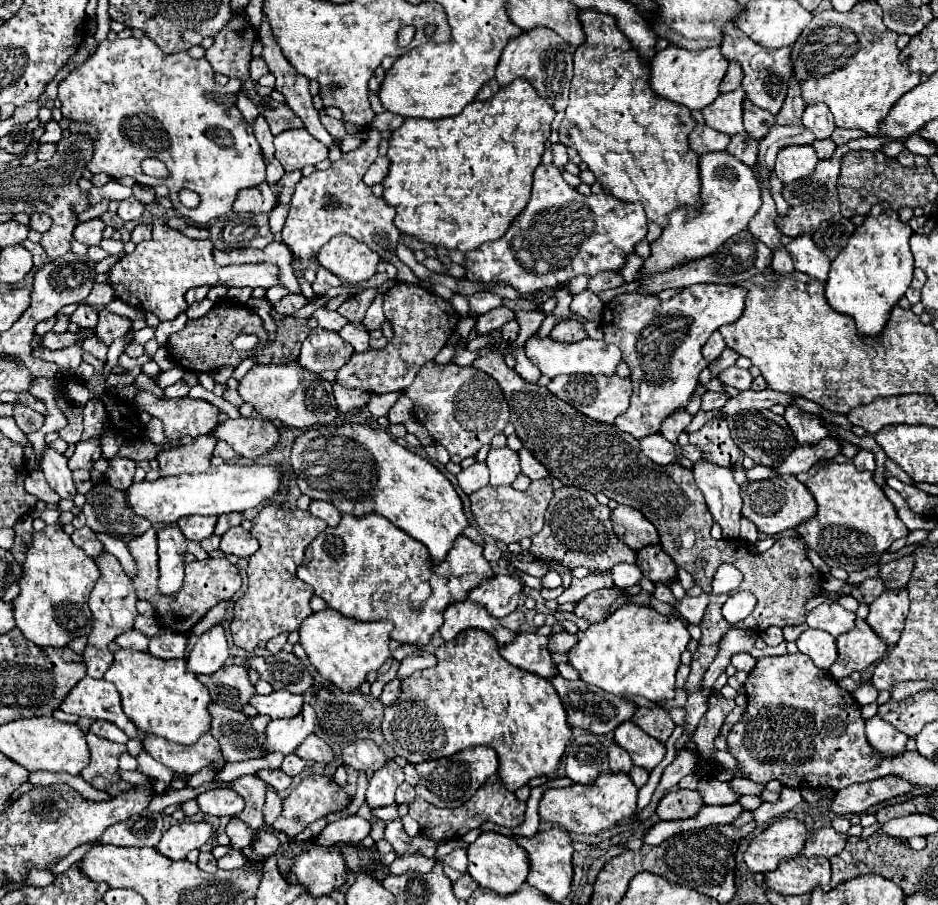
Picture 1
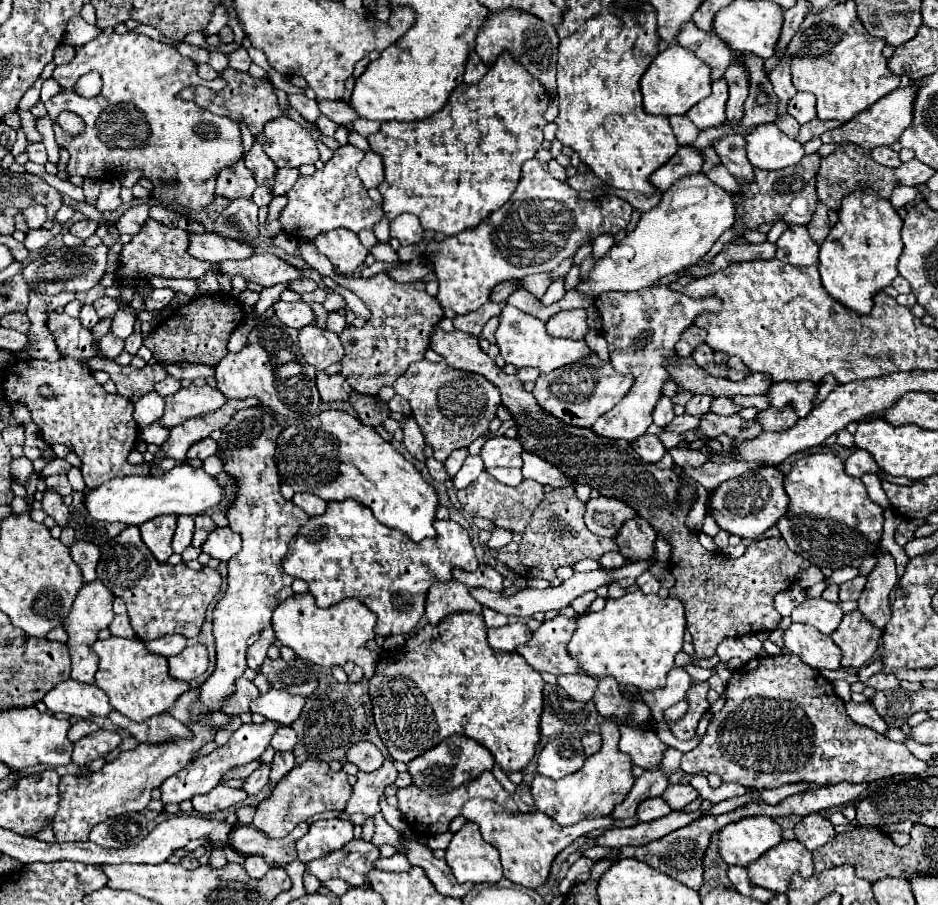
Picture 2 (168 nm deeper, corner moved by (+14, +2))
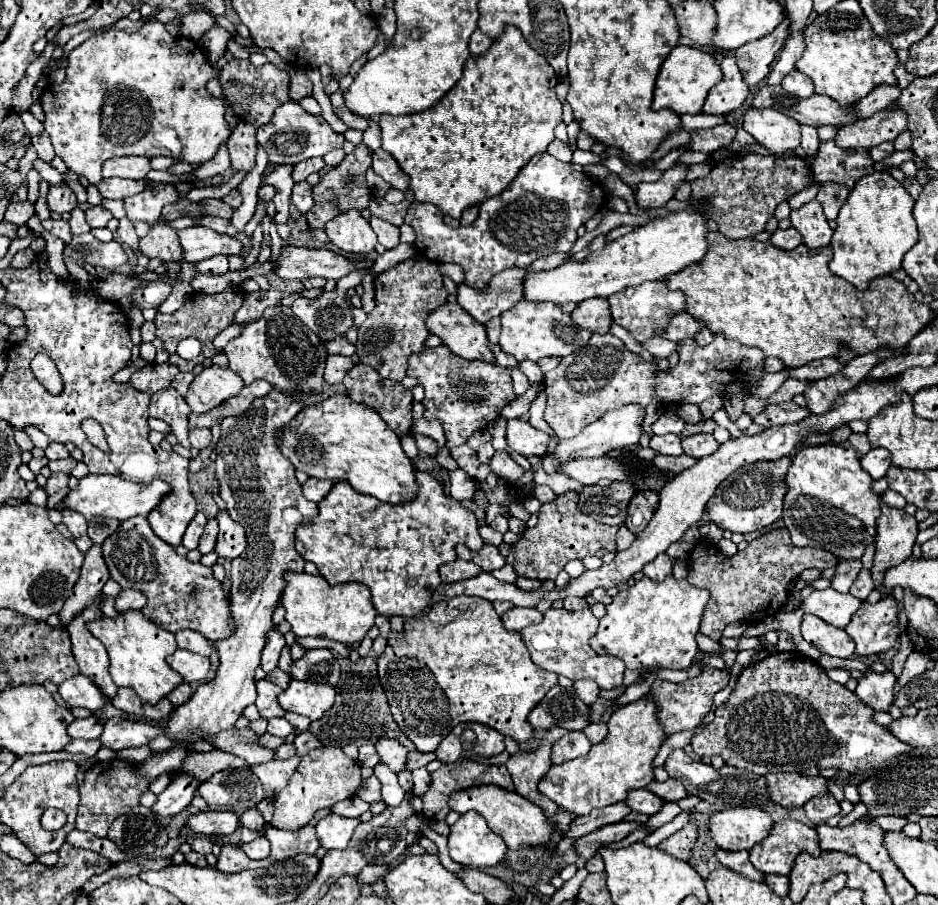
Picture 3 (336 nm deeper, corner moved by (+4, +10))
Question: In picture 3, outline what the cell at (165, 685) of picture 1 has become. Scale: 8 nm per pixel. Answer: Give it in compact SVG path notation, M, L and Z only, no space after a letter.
M126 612L118 618L102 618L86 624L90 632L104 642L110 656L110 674L118 688L132 688L142 702L156 706L162 698L166 698L178 684L182 684L182 676L170 670L166 658L176 652L174 634L164 632L154 626L142 612Z

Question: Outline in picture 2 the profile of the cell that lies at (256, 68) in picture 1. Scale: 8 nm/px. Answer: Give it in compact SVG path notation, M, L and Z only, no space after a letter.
M238 48L234 50L230 56L228 56L228 66L234 68L234 70L240 70L240 72L248 72L248 66L250 66L250 58L248 58L248 52L246 48Z

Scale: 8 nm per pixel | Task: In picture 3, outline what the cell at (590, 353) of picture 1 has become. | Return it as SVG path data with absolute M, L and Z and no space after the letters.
M520 300L516 302L510 310L506 310L502 316L502 334L500 334L500 346L504 352L512 354L518 362L522 360L532 360L532 362L538 362L540 358L544 356L556 356L556 358L564 358L568 354L572 354L574 350L582 348L588 344L592 332L584 330L584 328L578 328L572 320L570 320L570 314L564 314L556 304L550 304L550 302L528 302L528 300Z

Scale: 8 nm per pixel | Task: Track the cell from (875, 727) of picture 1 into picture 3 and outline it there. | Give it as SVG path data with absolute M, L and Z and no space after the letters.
M870 670L858 680L856 696L872 710L888 712L894 700L894 684L896 684L896 678L892 676L892 672L874 674Z

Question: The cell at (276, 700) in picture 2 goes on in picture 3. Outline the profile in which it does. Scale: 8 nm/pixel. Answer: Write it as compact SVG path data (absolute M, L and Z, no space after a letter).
M290 680L290 686L278 696L278 704L284 710L318 720L334 704L334 694L334 688L328 684Z

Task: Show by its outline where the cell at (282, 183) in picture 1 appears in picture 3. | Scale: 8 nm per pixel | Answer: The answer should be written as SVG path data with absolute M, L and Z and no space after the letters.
M322 158L304 160L304 162L300 162L300 164L294 166L292 178L294 178L294 182L302 182L302 180L306 180L312 172L318 172L318 170L322 170L322 168L324 168L324 160L322 160Z

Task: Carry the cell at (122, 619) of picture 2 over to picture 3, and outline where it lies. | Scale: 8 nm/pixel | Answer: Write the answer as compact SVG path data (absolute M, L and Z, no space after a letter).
M122 590L120 596L116 598L116 610L120 614L128 612L128 610L142 610L146 604L144 594L138 594L138 590Z

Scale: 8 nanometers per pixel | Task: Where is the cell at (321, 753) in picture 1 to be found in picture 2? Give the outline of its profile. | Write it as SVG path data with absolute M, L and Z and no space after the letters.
M282 726L280 730L276 730L276 734L272 734L270 746L274 750L292 750L294 744L296 744L296 732L292 728Z

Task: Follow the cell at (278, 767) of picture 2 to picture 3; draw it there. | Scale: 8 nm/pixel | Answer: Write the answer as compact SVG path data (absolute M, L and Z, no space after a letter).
M300 732L298 736L296 736L296 740L294 740L294 746L296 746L296 754L300 757L305 756L310 752L310 750L314 750L314 748L318 748L318 746L322 746L310 732Z

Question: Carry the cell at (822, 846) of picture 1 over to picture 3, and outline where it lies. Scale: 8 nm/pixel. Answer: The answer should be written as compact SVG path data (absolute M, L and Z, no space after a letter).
M826 794L822 798L812 798L810 802L806 802L804 806L806 810L806 816L808 820L814 824L814 826L820 826L824 824L828 818L836 816L840 812L840 804L834 800L834 796Z

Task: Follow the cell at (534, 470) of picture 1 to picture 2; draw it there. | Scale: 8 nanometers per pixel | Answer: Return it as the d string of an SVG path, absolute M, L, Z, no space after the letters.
M524 452L522 460L524 460L524 466L522 466L524 478L532 478L540 484L550 484L552 488L564 488L572 484L568 482L568 476L564 476L562 470L556 470L556 466L552 466L550 462L544 462L544 458L532 452Z

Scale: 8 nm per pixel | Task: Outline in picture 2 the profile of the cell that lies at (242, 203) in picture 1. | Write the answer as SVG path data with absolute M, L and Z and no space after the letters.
M244 160L236 162L236 166L228 166L228 170L220 170L216 180L216 194L236 200L250 198L256 188L252 172L244 166Z

